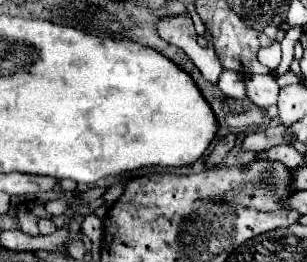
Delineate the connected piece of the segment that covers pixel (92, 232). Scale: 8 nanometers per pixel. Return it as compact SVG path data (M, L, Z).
M94 214L86 216L81 225L80 231L94 244L100 246L104 237L104 223L102 217L96 217Z

